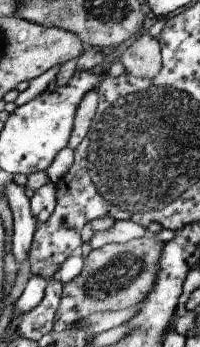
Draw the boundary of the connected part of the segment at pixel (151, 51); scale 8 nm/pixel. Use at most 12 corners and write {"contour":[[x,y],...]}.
{"contour":[[145,31],[118,57],[126,74],[153,78],[162,67],[157,38]]}

